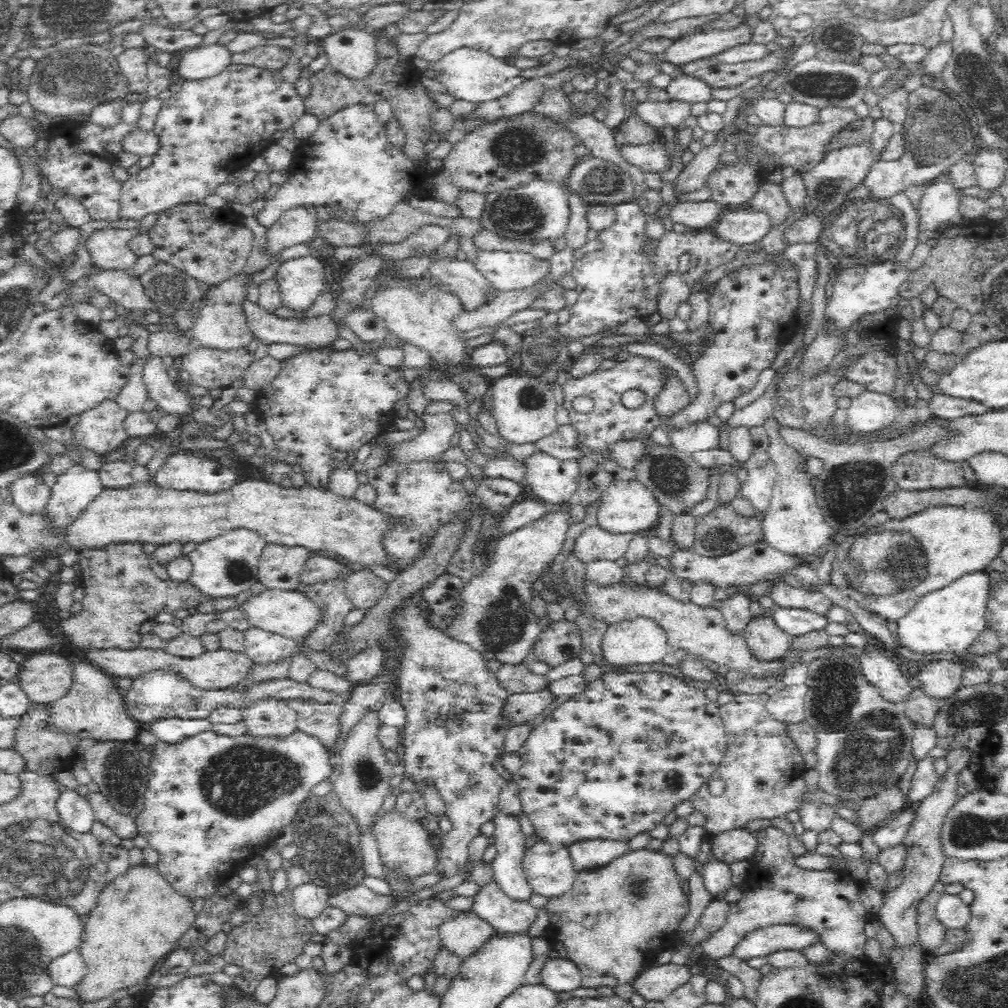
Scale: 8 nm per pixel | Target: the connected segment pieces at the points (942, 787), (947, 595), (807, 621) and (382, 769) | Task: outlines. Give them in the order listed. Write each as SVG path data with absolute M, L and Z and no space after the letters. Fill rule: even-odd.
M964 748L952 749L945 758L949 763L949 770L940 776L940 782L934 792L920 801L916 812L908 826L908 831L902 840L901 846L906 848L907 856L903 867L903 883L895 887L885 896L884 904L880 908L877 919L886 931L895 940L895 948L907 951L909 948L918 947L917 908L918 902L932 890L932 886L939 881L945 857L939 847L939 834L942 829L946 812L959 800L957 795L957 776L968 767L971 752Z
M978 571L964 574L949 586L921 596L906 614L897 618L896 637L900 640L900 646L908 648L914 654L966 653L986 629L984 610L988 588L989 577L983 571Z
M780 606L773 612L772 619L780 630L789 634L795 641L811 631L824 629L828 621L806 610Z
M368 711L354 726L339 752L341 765L339 777L334 782L334 792L339 797L342 807L358 821L360 828L369 824L371 817L379 812L387 794L393 792L390 786L393 764L387 761L382 743L376 737L376 728L380 724L378 713Z

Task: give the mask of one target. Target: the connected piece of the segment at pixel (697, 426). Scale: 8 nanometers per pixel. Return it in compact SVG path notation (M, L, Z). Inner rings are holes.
M715 419L686 425L682 430L669 435L675 450L694 453L716 449L720 442L719 424Z

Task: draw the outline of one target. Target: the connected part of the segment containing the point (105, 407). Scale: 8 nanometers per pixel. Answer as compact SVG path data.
M104 398L98 406L81 414L78 424L70 432L82 448L94 451L98 456L106 455L127 442L129 435L123 424L128 413L126 409L120 407L115 398Z

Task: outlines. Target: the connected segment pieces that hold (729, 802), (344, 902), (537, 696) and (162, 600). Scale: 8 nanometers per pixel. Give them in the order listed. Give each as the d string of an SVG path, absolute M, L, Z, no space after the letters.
M739 694L725 705L719 705L721 719L725 726L727 749L718 769L710 775L709 781L720 779L726 786L720 796L710 793L709 782L689 799L694 811L706 817L703 833L709 843L718 834L730 829L744 828L754 820L770 820L785 816L799 804L799 794L808 793L812 801L835 806L836 798L821 791L809 793L805 786L808 771L798 747L788 737L784 723L776 720L765 707L768 695Z
M364 883L357 884L338 896L329 897L328 905L340 908L346 915L379 916L392 910L398 901L388 894L376 894Z
M549 688L538 692L511 694L508 700L509 718L514 725L532 722L557 697Z
M124 543L108 545L100 550L84 549L79 552L84 597L82 610L67 619L62 619L62 634L65 640L77 648L117 648L118 650L134 650L139 647L140 626L144 621L156 616L161 611L173 613L179 608L196 607L200 592L188 581L176 584L169 578L160 579L153 571L150 557L144 553L140 543Z

